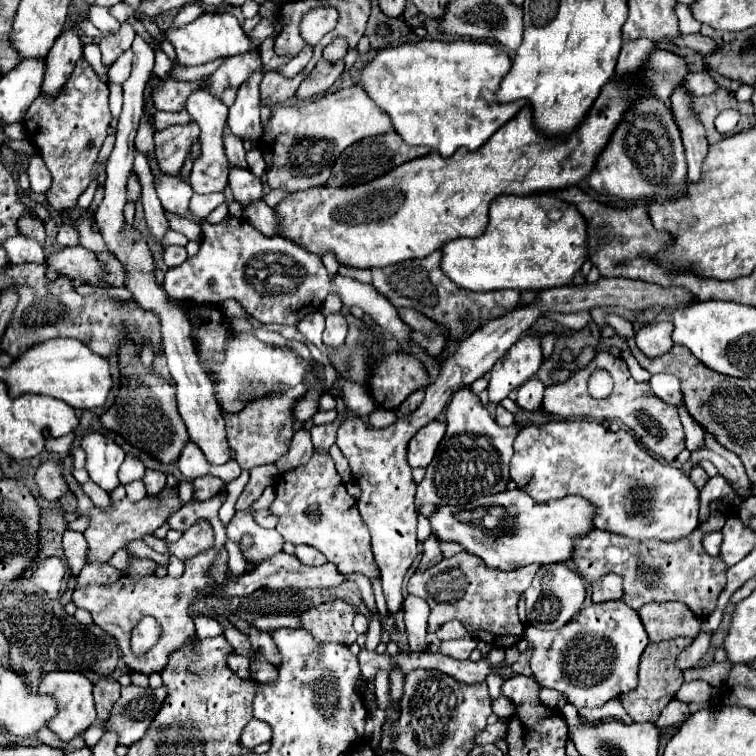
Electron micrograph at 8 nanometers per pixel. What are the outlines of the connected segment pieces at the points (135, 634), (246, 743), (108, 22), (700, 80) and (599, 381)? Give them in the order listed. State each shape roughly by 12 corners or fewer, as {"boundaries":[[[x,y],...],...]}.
{"boundaries":[[[141,620],[131,632],[131,652],[141,658],[159,640],[159,622]],[[251,720],[241,734],[241,746],[253,750],[271,740],[265,722]],[[97,4],[89,20],[101,32],[117,32],[121,24]],[[691,72],[685,86],[693,96],[709,96],[717,84],[707,72]],[[595,372],[589,394],[603,398],[611,392],[613,380],[607,372]]]}

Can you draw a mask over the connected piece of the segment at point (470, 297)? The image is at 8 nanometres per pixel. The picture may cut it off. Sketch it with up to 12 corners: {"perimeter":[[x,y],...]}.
{"perimeter":[[441,252],[375,268],[393,306],[469,334],[511,312],[517,290],[471,292],[441,272]]}

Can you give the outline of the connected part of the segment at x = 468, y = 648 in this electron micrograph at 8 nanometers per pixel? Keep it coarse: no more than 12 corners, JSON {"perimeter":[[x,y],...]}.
{"perimeter":[[467,634],[441,642],[437,654],[467,660],[478,640]]}

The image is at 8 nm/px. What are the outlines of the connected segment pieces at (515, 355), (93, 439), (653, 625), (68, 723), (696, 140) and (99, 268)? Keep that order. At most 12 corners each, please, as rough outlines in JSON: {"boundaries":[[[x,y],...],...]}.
{"boundaries":[[[525,336],[495,362],[489,400],[499,404],[541,366],[539,338]],[[99,432],[81,440],[85,470],[105,492],[119,486],[125,452]],[[683,602],[637,612],[651,642],[695,638],[701,620]],[[49,672],[37,692],[55,696],[47,728],[69,742],[95,722],[93,684]],[[687,88],[671,94],[689,182],[701,178],[709,144]],[[83,246],[59,248],[47,270],[103,284],[105,268]]]}

